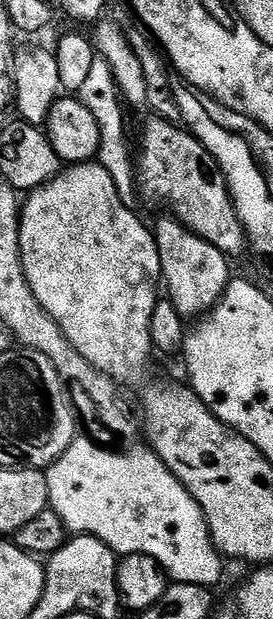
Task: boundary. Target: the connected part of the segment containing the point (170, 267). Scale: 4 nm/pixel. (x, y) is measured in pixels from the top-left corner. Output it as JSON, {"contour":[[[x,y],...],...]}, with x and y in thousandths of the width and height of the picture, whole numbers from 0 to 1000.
{"contour":[[[601,351],[582,368],[568,370],[579,409],[590,412],[608,470],[623,475],[626,496],[674,517],[773,506],[817,483],[850,456],[839,415],[755,386],[689,373],[634,351]]]}

